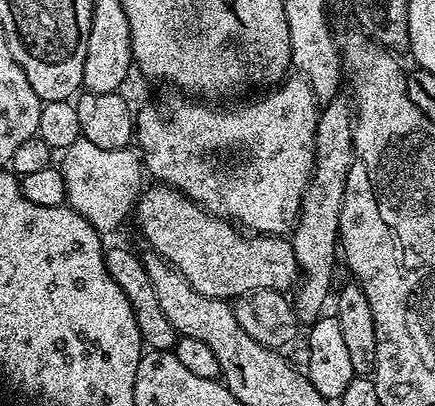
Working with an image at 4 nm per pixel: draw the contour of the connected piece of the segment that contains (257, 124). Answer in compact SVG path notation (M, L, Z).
M293 75L282 80L280 84L266 95L262 101L245 101L242 105L237 105L234 109L212 109L212 104L202 102L197 99L190 99L185 95L173 95L165 101L165 105L145 105L138 108L135 113L135 145L143 158L144 168L148 176L154 182L170 185L173 189L178 189L182 195L189 197L196 205L206 209L209 213L214 213L217 217L224 217L236 223L242 230L250 234L263 233L266 235L285 235L297 224L297 212L301 209L303 191L309 182L309 176L313 174L313 144L315 143L315 127L317 126L317 115L319 104L314 91L308 80L301 75Z

